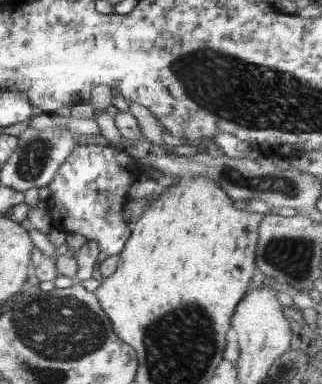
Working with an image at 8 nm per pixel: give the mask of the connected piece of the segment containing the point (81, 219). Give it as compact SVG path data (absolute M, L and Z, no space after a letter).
M79 145L71 150L69 157L59 166L55 177L47 184L50 188L48 205L53 229L62 230L65 234L79 234L87 240L94 240L100 247L98 261L120 255L127 239L130 237L130 224L122 218L122 207L129 200L128 190L143 172L141 164L124 151L103 145Z

